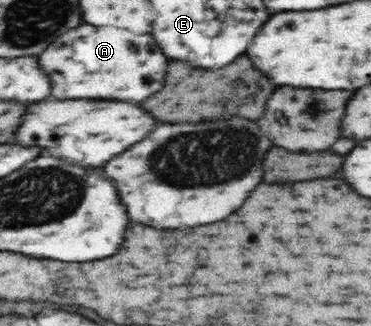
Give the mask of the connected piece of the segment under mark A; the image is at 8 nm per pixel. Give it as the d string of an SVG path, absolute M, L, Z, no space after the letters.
M81 25L65 33L53 47L45 49L39 59L53 81L53 95L59 99L145 101L165 87L165 71L169 67L167 55L161 55L161 51L153 47L153 35L135 35L131 31L93 25Z

